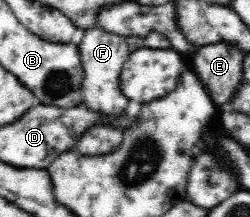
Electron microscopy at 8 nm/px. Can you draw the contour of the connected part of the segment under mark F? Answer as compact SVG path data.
M98 26L86 28L76 41L83 64L84 80L82 85L83 103L90 110L104 114L123 114L128 110L128 99L120 91L121 70L130 50L126 38L119 34L111 33Z

